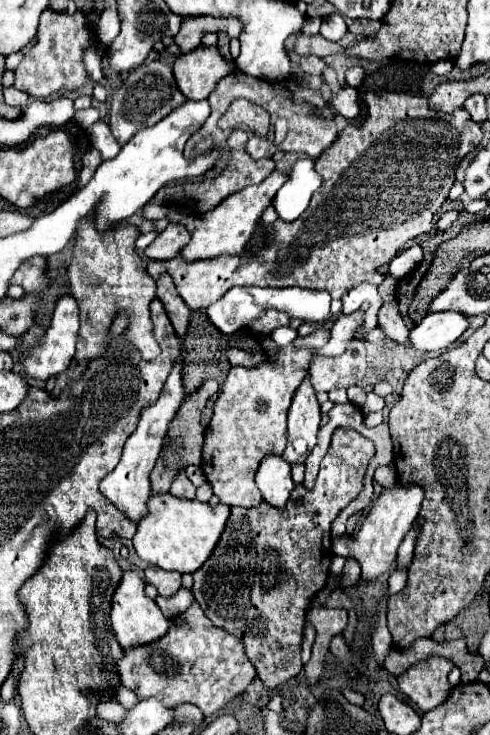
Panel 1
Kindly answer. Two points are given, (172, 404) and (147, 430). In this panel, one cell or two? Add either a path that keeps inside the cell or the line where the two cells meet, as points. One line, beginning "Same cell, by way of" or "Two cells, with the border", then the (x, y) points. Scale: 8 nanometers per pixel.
Same cell, by way of (154, 414)

